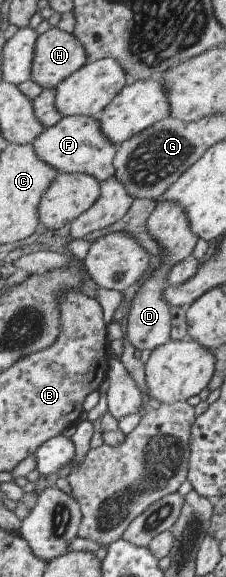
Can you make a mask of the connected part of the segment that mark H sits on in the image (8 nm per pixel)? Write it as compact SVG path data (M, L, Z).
M51 27L35 42L30 79L45 90L54 89L86 63L85 48L73 33Z

